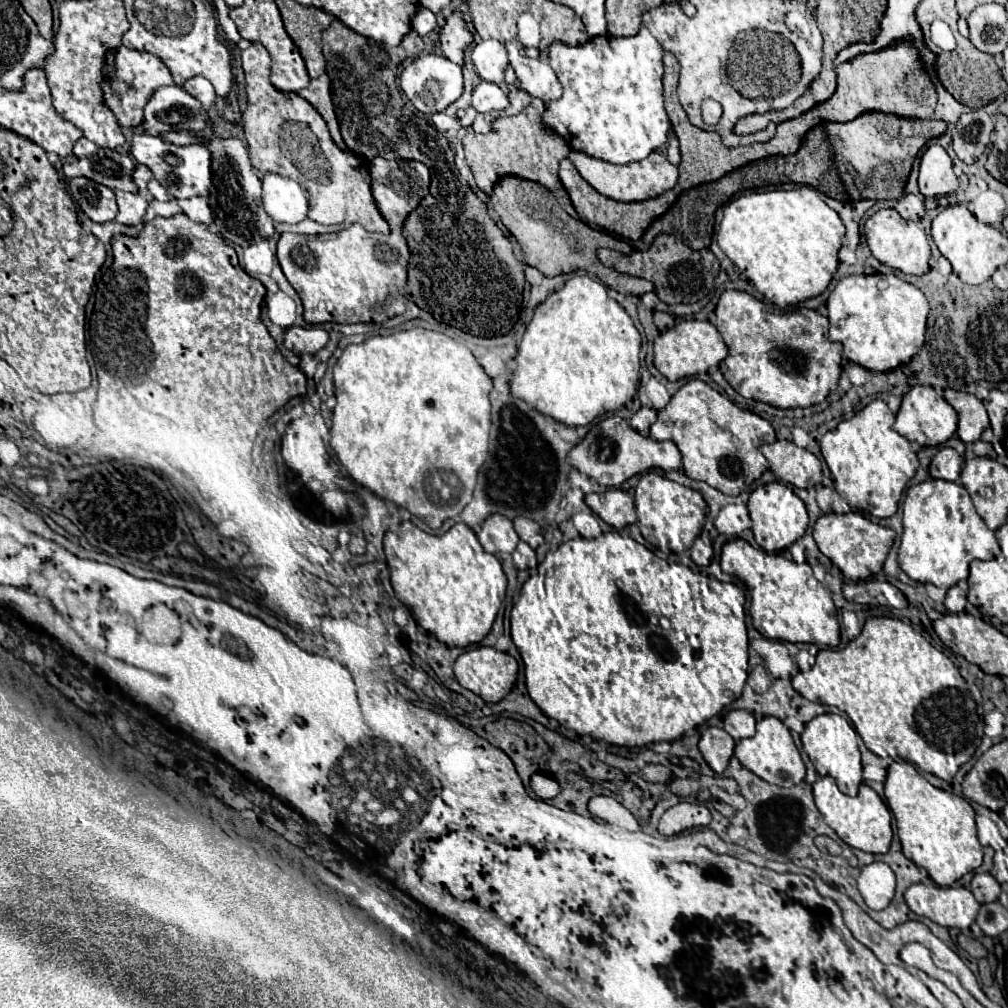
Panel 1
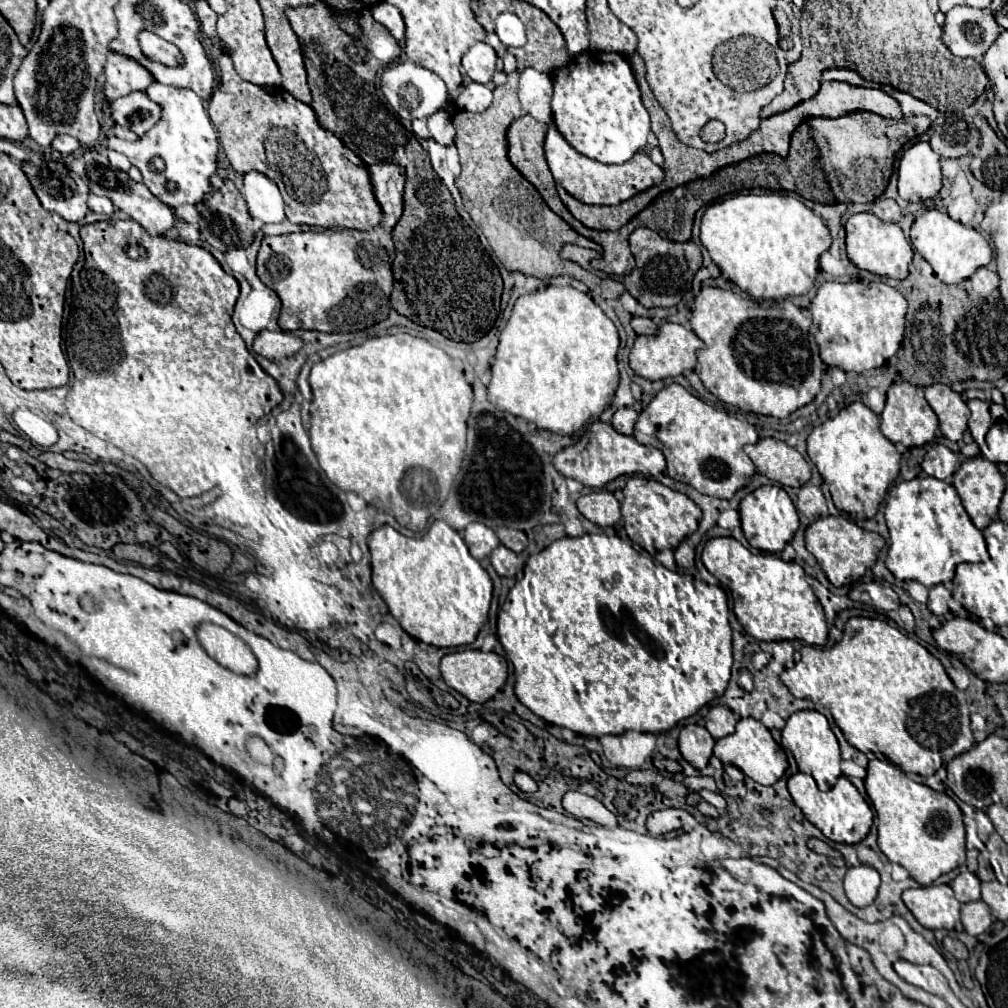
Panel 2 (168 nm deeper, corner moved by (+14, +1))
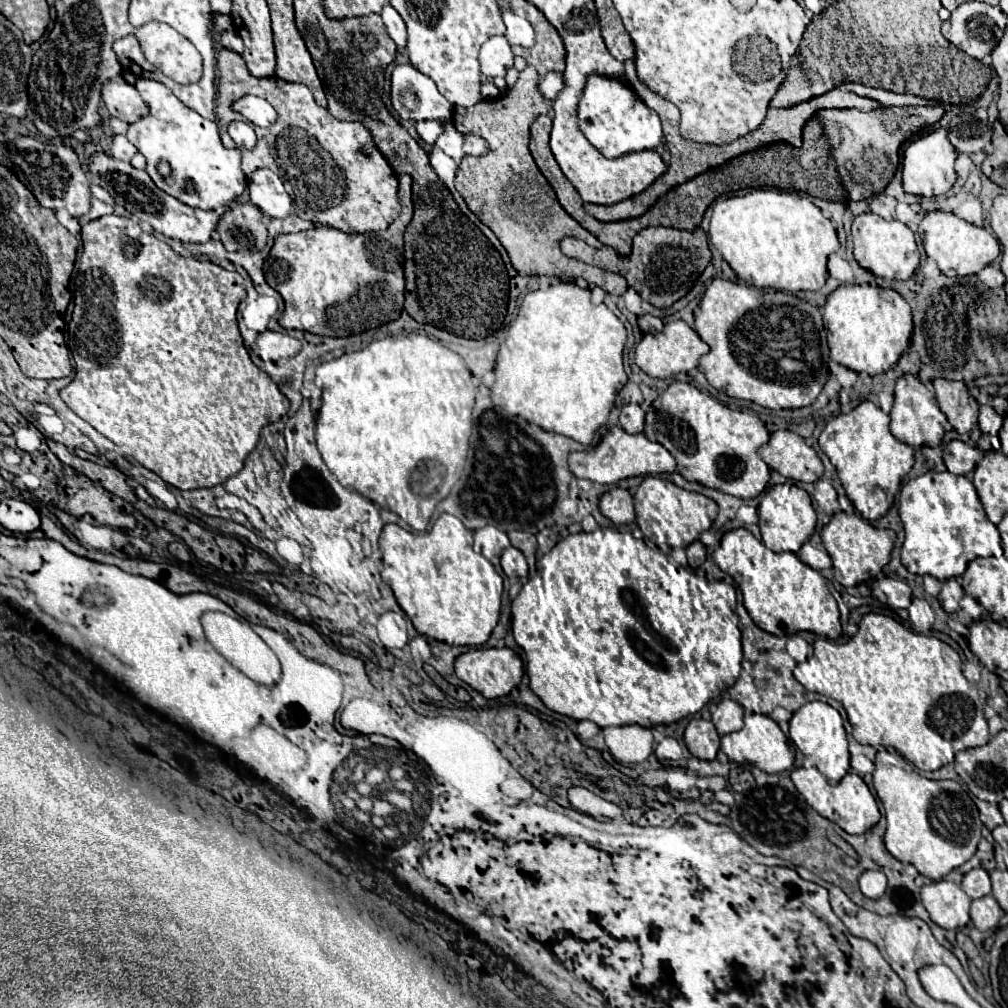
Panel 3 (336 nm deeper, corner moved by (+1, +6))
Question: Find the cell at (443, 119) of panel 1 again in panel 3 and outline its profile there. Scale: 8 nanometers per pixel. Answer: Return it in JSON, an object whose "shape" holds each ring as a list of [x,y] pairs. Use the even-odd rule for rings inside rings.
{"shape":[[[417,121],[415,127],[417,127],[419,137],[425,143],[435,143],[435,139],[439,137],[439,133],[443,129],[443,123],[439,123],[439,121]]]}

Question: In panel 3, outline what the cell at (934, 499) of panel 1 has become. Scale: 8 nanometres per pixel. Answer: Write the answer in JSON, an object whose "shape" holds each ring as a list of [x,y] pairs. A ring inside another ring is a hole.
{"shape":[[[929,471],[917,479],[907,481],[899,493],[899,515],[901,515],[901,522],[905,525],[901,563],[907,567],[909,573],[915,573],[915,575],[931,575],[939,581],[959,577],[965,573],[969,561],[973,561],[975,557],[993,557],[1001,545],[999,531],[987,519],[973,483],[967,477],[959,477],[949,471],[943,471],[943,473]]]}

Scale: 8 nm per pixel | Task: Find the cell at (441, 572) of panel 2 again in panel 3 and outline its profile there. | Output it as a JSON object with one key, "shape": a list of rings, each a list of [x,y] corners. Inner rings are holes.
{"shape":[[[443,513],[431,531],[411,533],[399,525],[385,525],[379,537],[383,553],[383,581],[393,589],[397,603],[413,621],[417,633],[449,645],[483,645],[499,621],[503,579],[495,567],[473,549],[473,531],[457,517]]]}

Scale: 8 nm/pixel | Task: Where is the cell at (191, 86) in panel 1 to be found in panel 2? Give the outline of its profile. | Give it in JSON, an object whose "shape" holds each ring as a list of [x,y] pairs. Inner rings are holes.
{"shape":[[[158,82],[150,84],[144,94],[160,104],[162,118],[134,142],[110,136],[108,148],[128,156],[132,166],[142,172],[142,180],[148,190],[164,204],[176,208],[182,204],[202,202],[214,190],[210,176],[214,176],[218,170],[216,130],[210,124],[202,100],[196,98],[192,90],[176,90],[170,86],[160,86]],[[158,160],[162,160],[162,166],[158,166]]]}

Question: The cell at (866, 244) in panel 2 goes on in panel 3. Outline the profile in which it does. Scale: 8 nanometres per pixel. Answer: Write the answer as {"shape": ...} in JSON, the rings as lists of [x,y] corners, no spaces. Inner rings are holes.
{"shape":[[[863,213],[857,215],[853,221],[853,255],[857,259],[857,263],[863,269],[873,271],[877,277],[887,277],[887,279],[909,279],[915,269],[919,267],[919,249],[915,243],[915,235],[913,231],[901,223],[901,221],[885,221],[883,217],[875,215],[875,213]]]}

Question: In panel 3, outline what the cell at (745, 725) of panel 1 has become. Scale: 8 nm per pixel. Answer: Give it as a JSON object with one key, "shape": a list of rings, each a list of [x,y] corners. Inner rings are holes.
{"shape":[[[723,699],[717,703],[711,721],[717,727],[719,735],[739,731],[743,727],[743,707],[731,699]]]}

